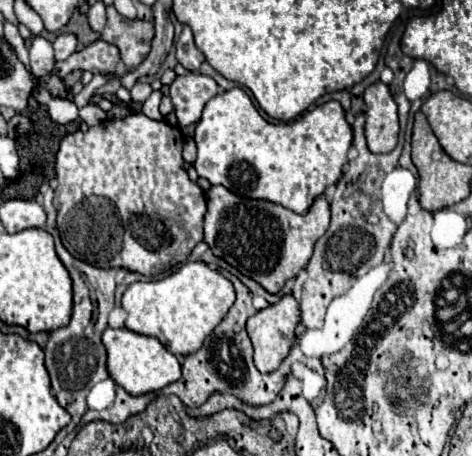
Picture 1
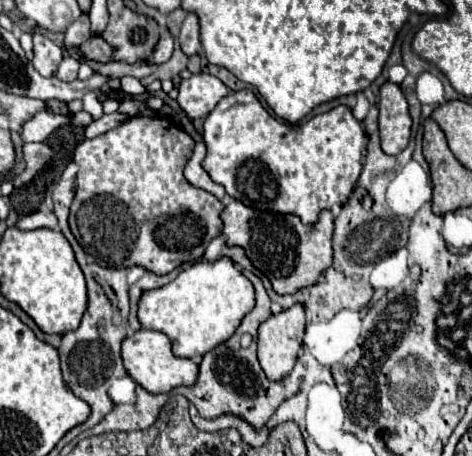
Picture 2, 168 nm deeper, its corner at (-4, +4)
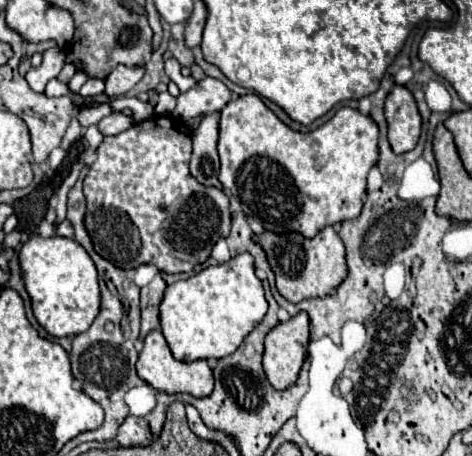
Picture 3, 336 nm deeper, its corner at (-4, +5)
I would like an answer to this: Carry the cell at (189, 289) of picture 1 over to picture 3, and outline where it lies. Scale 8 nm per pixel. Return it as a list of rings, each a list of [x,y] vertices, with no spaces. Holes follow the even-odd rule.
[[[242,253],[226,263],[206,267],[200,273],[170,285],[160,305],[160,329],[178,361],[222,359],[232,355],[242,345],[244,337],[264,319],[266,311],[268,311],[268,301],[264,297],[262,281],[254,273],[254,257],[250,253]]]

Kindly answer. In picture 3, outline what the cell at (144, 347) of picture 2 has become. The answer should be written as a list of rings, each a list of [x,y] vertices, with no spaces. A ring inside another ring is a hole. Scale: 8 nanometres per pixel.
[[[152,331],[146,335],[144,339],[144,349],[140,351],[138,363],[136,363],[138,375],[152,385],[158,391],[166,391],[166,393],[188,393],[192,397],[208,397],[214,389],[214,375],[212,369],[208,365],[208,361],[176,361],[172,357],[172,351],[162,335],[162,331]]]

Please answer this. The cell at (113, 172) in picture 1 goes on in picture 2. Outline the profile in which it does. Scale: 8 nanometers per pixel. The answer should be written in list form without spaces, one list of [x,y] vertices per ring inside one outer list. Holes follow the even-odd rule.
[[[146,116],[128,118],[118,128],[92,140],[84,138],[76,146],[76,194],[70,206],[68,224],[82,250],[92,256],[96,264],[120,268],[142,266],[154,274],[168,274],[180,264],[194,262],[204,254],[208,242],[222,230],[220,212],[224,204],[184,178],[184,166],[192,156],[192,146],[194,140],[170,120]]]

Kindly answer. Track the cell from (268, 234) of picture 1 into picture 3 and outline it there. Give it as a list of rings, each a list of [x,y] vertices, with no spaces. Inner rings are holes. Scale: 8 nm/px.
[[[332,227],[322,229],[314,239],[306,239],[300,233],[276,235],[266,231],[264,235],[256,237],[256,241],[268,253],[268,261],[276,273],[276,287],[280,295],[290,303],[300,303],[312,297],[326,297],[348,275],[344,243]]]

